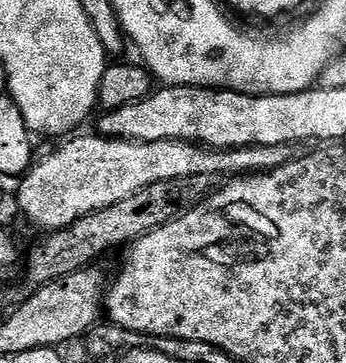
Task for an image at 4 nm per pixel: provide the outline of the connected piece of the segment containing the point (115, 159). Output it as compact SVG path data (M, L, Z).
M98 133L83 134L68 138L64 147L57 148L43 160L40 158L22 176L17 192L18 210L22 218L24 215L43 233L65 229L81 217L109 205L117 205L117 201L125 201L125 197L133 197L137 189L157 185L157 181L173 181L194 175L242 177L271 171L274 167L291 163L301 154L300 148L295 145L234 147L232 151L216 151L172 139L138 143L132 139L108 139Z

